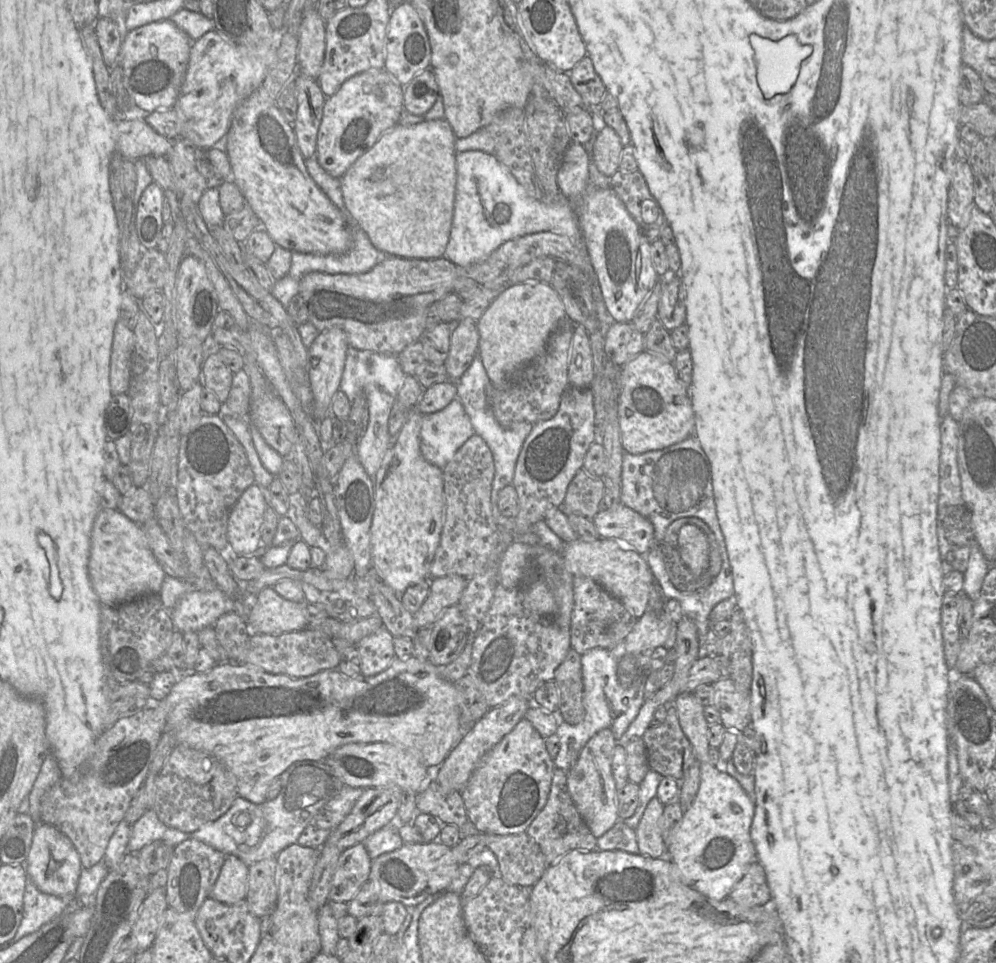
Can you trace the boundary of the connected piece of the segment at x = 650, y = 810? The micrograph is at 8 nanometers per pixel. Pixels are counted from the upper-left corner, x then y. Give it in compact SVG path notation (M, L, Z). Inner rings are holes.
M656 796L653 797L635 829L641 855L659 858L665 851L663 840L664 806Z

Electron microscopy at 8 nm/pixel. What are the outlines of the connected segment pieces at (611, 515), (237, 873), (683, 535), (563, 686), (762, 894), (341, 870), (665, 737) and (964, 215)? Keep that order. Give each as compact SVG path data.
M624 504L598 512L592 521L601 538L622 540L642 556L649 552L654 539L653 524Z
M234 855L224 859L209 897L227 905L243 902L247 895L248 866Z
M684 525L679 531L678 546L685 566L700 577L709 567L710 545L705 533L695 525Z
M570 648L554 675L559 689L559 711L563 720L571 725L585 717L581 656Z
M755 861L731 890L728 898L744 908L769 905L771 893L763 866Z
M357 843L344 850L334 872L328 898L348 903L370 879L372 859L365 846Z
M675 706L667 710L660 726L649 726L642 735L649 768L663 777L683 780L696 759L693 747L683 733Z
M958 160L948 193L949 222L959 229L965 228L974 206L974 170L969 162Z

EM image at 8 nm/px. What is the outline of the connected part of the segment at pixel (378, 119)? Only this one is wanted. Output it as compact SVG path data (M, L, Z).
M369 69L349 78L333 96L326 97L315 157L327 173L340 179L382 134L399 124L404 87L385 69Z

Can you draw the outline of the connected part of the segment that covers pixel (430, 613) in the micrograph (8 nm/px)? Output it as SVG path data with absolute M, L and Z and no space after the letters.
M460 575L430 579L429 594L421 608L413 614L417 629L432 626L442 612L453 605L457 605L468 579Z

